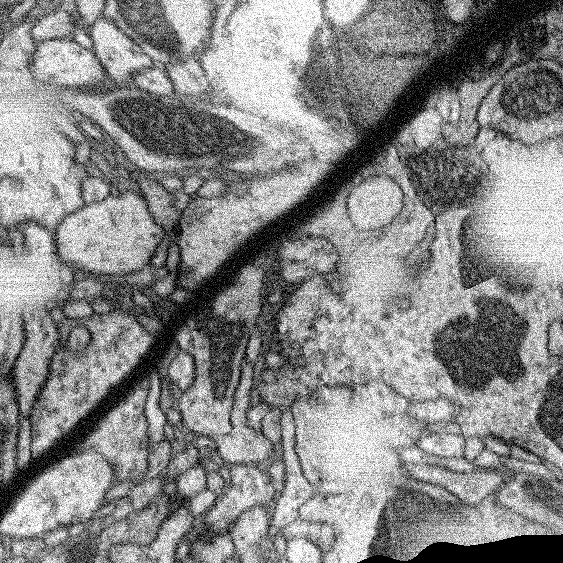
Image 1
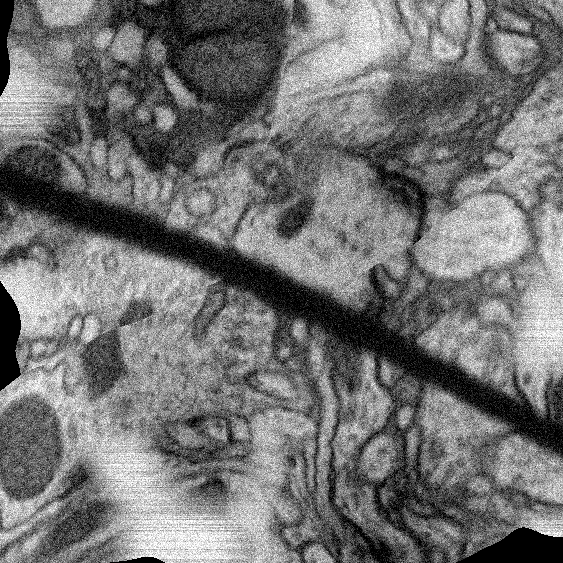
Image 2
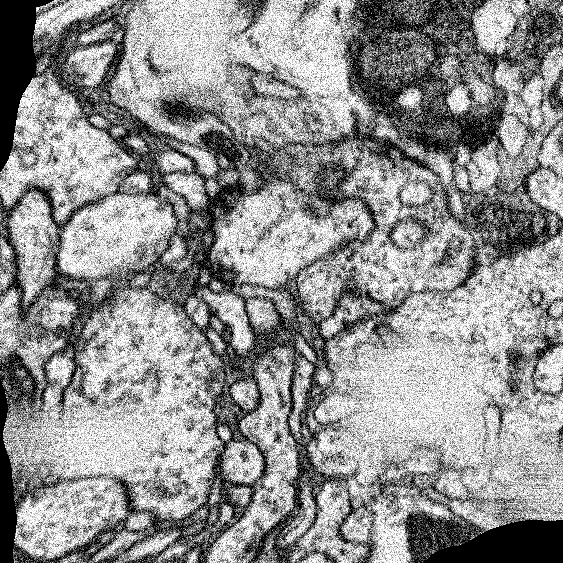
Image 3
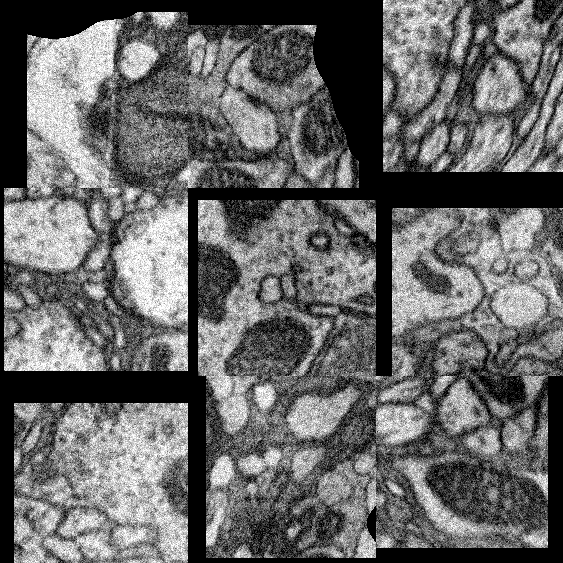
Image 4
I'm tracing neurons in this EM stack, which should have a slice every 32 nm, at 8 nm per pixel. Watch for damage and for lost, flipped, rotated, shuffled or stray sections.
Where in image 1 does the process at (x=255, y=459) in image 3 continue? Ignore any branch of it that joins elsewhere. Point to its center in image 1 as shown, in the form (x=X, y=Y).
(x=235, y=442)

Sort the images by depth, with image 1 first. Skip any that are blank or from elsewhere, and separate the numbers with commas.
1, 4, 2, 3

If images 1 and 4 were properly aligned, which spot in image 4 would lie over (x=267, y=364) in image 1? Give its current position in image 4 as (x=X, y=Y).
(x=36, y=462)

